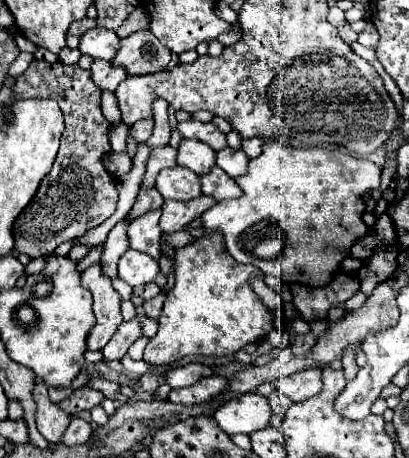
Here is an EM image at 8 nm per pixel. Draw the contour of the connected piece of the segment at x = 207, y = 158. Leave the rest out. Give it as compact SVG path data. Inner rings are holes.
M183 139L177 149L177 163L195 171L197 175L205 175L215 167L215 151L201 141Z

